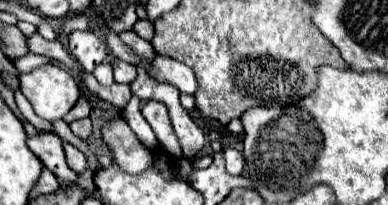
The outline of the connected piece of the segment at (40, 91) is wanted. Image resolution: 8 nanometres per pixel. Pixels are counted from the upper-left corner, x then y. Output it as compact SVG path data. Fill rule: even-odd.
M45 64L29 74L21 74L19 82L37 116L49 122L63 118L81 98L73 76L57 64Z

